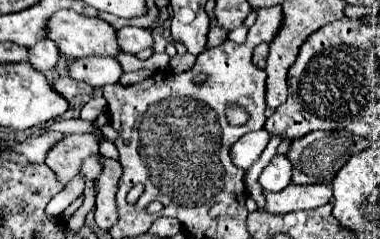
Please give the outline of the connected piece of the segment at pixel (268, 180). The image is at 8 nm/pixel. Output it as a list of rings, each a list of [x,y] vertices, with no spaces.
[[[273,156],[269,166],[261,172],[259,184],[265,192],[281,192],[291,184],[291,162],[287,156]]]

